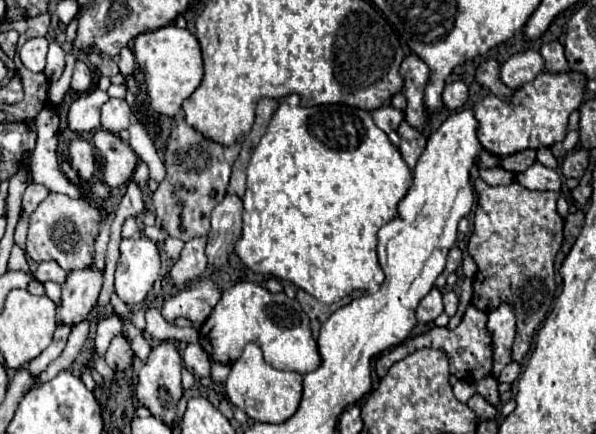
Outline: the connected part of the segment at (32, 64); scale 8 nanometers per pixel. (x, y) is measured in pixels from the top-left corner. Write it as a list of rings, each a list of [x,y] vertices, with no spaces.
[[[32,38],[22,46],[22,64],[32,72],[44,72],[46,68],[46,54],[48,54],[48,40],[46,38]]]

